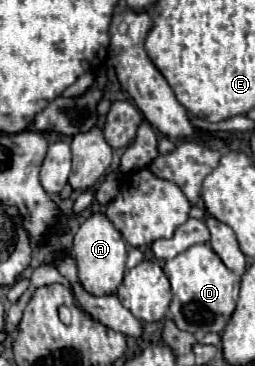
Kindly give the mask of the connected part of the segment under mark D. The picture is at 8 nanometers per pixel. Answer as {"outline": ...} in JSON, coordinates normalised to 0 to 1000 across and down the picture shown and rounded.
{"outline":[[[757,669],[749,680],[663,708],[639,740],[663,757],[678,790],[678,822],[663,850],[686,888],[773,921],[835,904],[867,910],[922,850],[922,828],[937,811],[937,757],[875,724],[827,669]]]}

